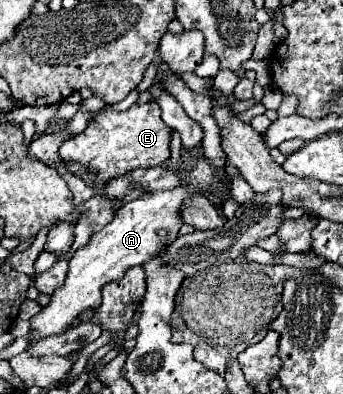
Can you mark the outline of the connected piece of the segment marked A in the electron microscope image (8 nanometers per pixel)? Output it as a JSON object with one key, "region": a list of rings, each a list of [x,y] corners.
{"region":[[[200,157],[196,167],[186,175],[186,183],[172,191],[158,191],[158,193],[144,193],[140,199],[130,201],[122,205],[114,219],[98,233],[94,233],[90,245],[78,249],[74,257],[70,259],[70,269],[66,275],[66,281],[62,287],[56,287],[54,293],[50,295],[50,303],[42,307],[38,315],[30,319],[30,343],[40,341],[50,335],[60,335],[66,333],[72,323],[90,309],[96,309],[102,303],[102,287],[106,283],[118,281],[124,277],[126,269],[142,265],[146,257],[154,257],[162,245],[166,243],[164,237],[160,237],[156,231],[158,229],[168,229],[168,243],[172,243],[178,237],[178,229],[182,227],[182,217],[180,215],[180,205],[188,197],[188,193],[210,193],[212,189],[222,187],[214,179],[214,167],[206,157]]]}

